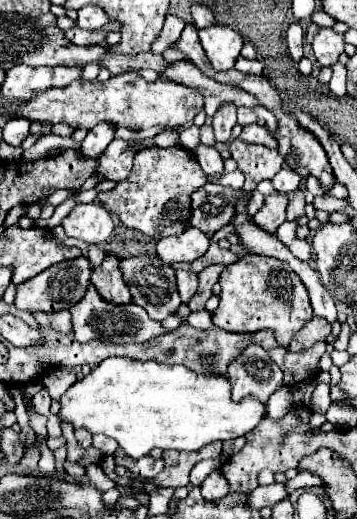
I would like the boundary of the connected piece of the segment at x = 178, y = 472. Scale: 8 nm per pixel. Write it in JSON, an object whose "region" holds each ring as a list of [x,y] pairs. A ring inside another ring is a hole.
{"region":[[[210,443],[208,447],[202,447],[200,451],[164,451],[164,471],[156,475],[152,481],[156,481],[162,487],[182,487],[188,485],[188,475],[192,467],[198,461],[218,457],[222,453],[222,443]]]}

